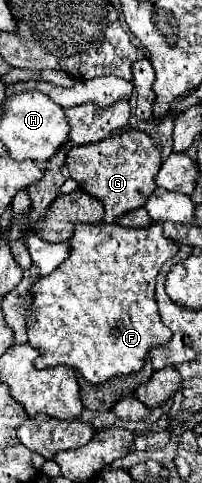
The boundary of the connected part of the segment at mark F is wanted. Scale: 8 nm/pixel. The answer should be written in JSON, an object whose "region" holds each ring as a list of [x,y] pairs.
{"region":[[[154,223],[144,229],[128,229],[122,225],[82,225],[76,227],[76,235],[70,239],[72,255],[52,275],[34,283],[32,315],[28,325],[28,343],[40,349],[40,357],[34,361],[38,369],[68,365],[82,373],[92,385],[102,385],[116,375],[138,373],[148,353],[154,347],[164,347],[172,339],[172,331],[164,327],[154,297],[156,275],[164,261],[178,253],[178,245],[162,235],[162,225]]]}

